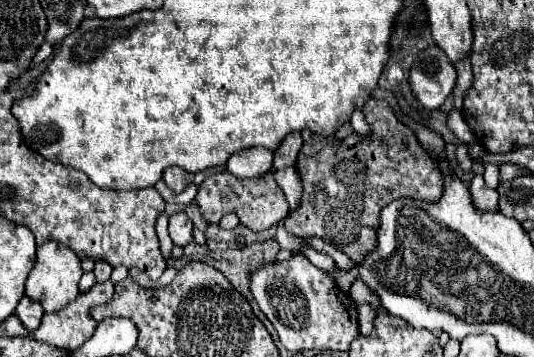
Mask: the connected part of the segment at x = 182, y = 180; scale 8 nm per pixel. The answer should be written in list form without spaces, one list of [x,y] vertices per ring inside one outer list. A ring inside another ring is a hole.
[[[169,167],[169,169],[165,169],[165,173],[163,173],[163,181],[165,181],[175,193],[181,193],[187,185],[193,183],[193,173],[187,173],[187,171],[181,169],[181,167]]]

